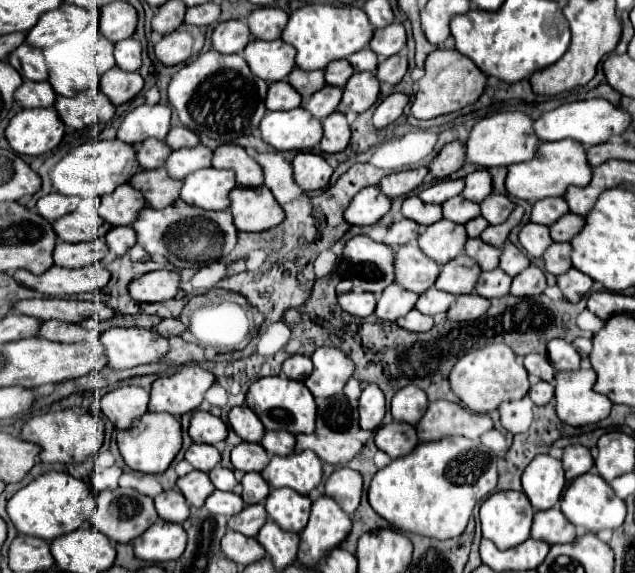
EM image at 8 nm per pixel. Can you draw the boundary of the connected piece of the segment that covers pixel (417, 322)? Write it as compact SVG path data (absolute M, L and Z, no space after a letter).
M411 310L409 314L401 316L397 320L397 324L409 332L427 332L433 328L433 318L431 316L425 316L421 314L419 310Z

